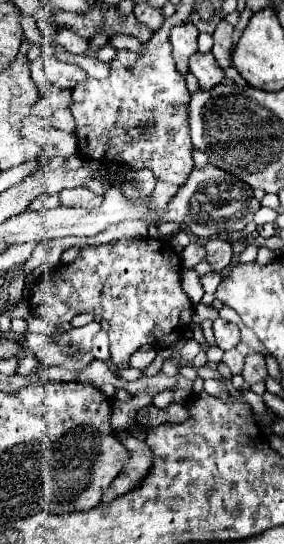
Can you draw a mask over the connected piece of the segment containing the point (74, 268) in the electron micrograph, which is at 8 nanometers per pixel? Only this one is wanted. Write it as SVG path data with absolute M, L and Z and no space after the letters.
M123 238L111 244L101 246L85 246L81 254L71 264L61 264L51 272L45 272L35 284L31 292L29 306L33 314L41 316L49 324L57 326L63 322L71 322L73 316L87 312L99 316L109 322L109 342L111 356L117 368L129 366L129 356L141 346L149 344L155 348L169 348L177 344L193 316L193 302L181 288L181 256L173 250L171 242L165 238Z

